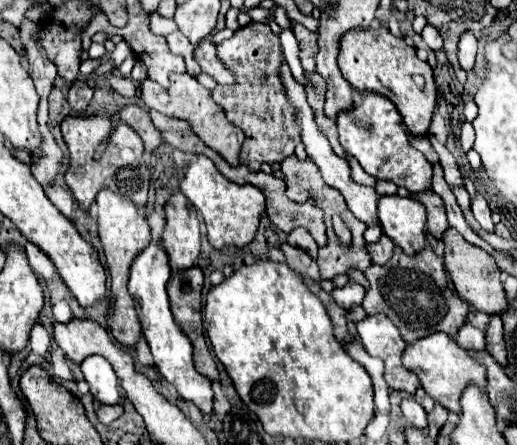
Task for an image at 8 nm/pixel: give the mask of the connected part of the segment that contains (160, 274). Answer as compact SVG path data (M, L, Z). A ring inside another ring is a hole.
M150 243L144 253L136 257L136 261L130 267L130 281L128 281L128 293L132 295L136 303L136 313L138 321L142 325L142 335L146 343L152 349L154 355L154 365L158 367L160 375L172 383L178 391L178 395L184 401L192 401L204 415L210 415L214 409L214 393L212 393L212 381L208 377L200 375L194 369L192 361L192 343L188 337L184 337L182 329L176 325L172 313L170 313L170 303L166 295L166 283L170 279L170 265L168 265L168 255L160 245Z

